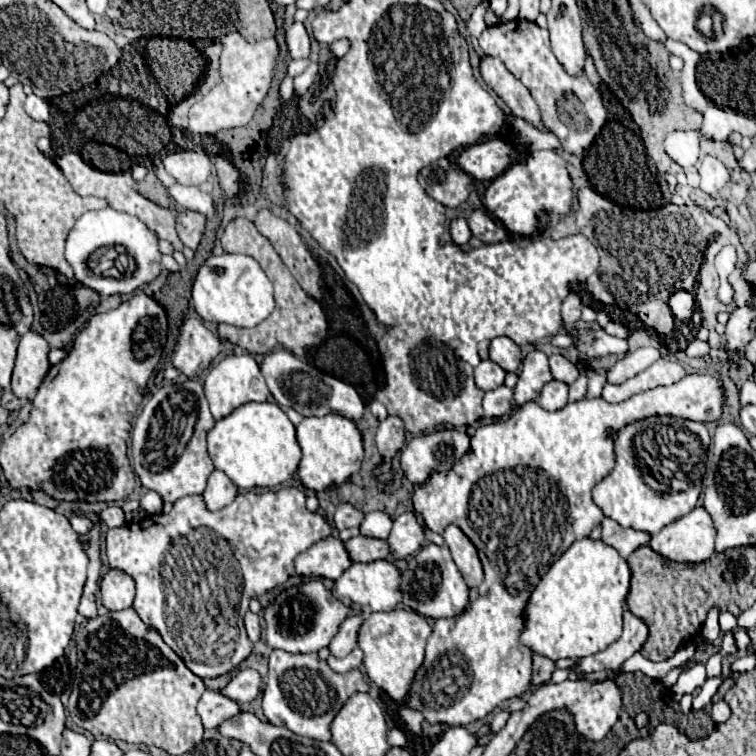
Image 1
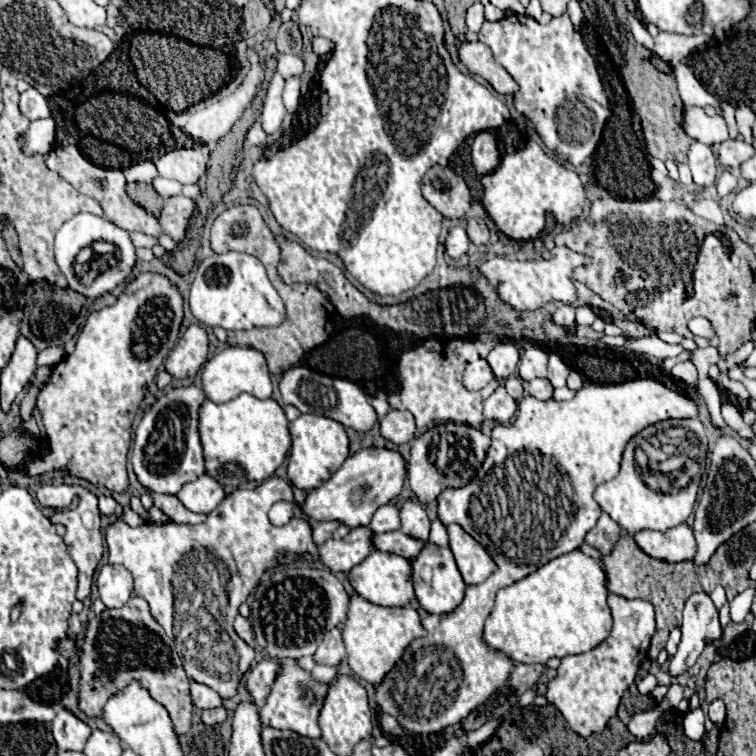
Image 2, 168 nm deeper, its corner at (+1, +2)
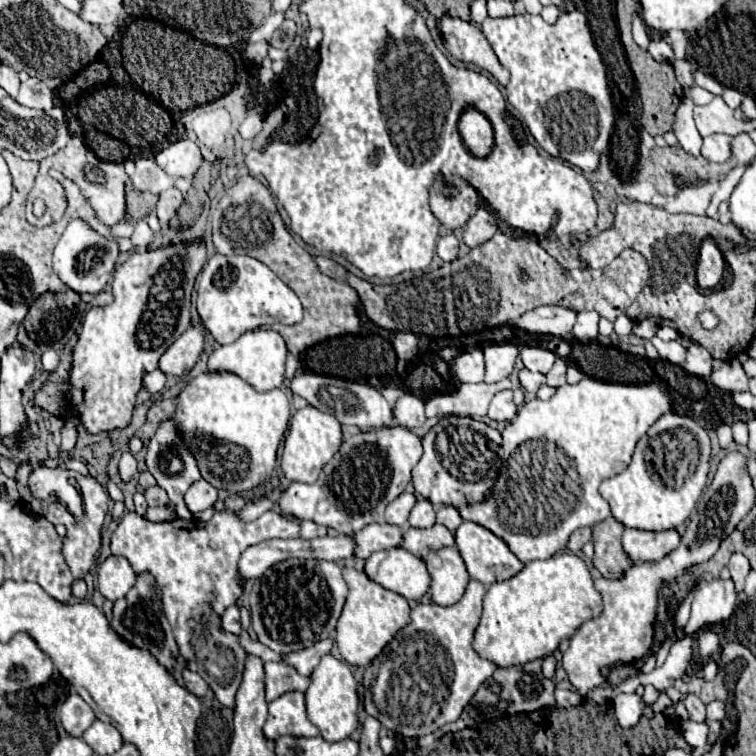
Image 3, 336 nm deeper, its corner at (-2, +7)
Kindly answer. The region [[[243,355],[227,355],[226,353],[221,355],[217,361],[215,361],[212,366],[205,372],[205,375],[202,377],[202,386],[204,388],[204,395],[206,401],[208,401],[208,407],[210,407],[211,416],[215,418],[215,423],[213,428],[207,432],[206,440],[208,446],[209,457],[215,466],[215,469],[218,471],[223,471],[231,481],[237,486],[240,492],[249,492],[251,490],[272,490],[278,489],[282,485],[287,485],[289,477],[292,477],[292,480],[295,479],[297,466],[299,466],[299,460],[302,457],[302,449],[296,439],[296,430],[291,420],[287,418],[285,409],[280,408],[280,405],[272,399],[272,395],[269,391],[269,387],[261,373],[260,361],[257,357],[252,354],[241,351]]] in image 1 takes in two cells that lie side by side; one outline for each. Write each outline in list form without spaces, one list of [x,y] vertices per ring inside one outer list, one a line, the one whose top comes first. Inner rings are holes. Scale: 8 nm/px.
[[[241,351],[243,355],[221,355],[202,377],[204,395],[215,420],[227,417],[240,405],[248,402],[265,402],[272,399],[269,387],[261,373],[260,361],[252,354]]]
[[[273,399],[265,402],[248,402],[240,405],[223,419],[215,420],[213,428],[206,436],[209,457],[218,471],[223,471],[240,492],[251,490],[272,490],[287,485],[289,477],[295,479],[297,466],[302,457],[302,449],[296,439],[296,430],[287,418],[285,409]]]

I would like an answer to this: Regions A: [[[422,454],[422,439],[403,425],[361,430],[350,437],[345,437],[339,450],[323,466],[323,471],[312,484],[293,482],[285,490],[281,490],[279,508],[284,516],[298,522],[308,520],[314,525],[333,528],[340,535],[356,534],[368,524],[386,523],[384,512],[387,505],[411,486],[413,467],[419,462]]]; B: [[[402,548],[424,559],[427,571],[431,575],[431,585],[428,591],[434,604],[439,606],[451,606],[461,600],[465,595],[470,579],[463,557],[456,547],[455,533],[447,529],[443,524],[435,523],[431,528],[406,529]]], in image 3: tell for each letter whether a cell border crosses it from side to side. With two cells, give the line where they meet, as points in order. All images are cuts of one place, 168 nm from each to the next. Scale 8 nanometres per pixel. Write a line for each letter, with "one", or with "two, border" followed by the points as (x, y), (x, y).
A: one
B: two, border (455, 546), (446, 546), (438, 550), (432, 550), (424, 559)

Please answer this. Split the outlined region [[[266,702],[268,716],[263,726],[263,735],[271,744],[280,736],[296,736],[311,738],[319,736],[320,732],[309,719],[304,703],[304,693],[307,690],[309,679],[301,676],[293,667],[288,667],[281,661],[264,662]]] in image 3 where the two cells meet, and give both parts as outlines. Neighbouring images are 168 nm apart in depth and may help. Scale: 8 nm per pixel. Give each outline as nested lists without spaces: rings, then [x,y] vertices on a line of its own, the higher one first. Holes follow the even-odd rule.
[[[281,661],[264,662],[266,702],[276,700],[287,692],[305,693],[309,679]]]
[[[287,692],[268,703],[263,735],[271,744],[280,736],[311,738],[320,735],[318,728],[307,719],[304,693]]]

